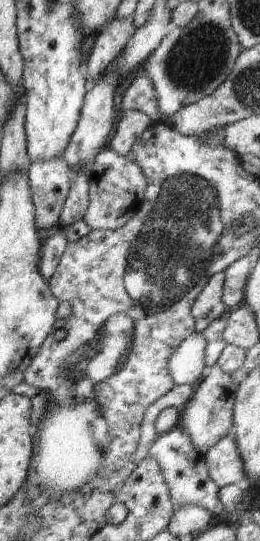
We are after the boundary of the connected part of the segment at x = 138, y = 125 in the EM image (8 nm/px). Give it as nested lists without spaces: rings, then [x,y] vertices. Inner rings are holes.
[[[120,111],[116,118],[116,132],[110,140],[109,148],[116,154],[128,157],[131,154],[131,146],[136,139],[150,126],[151,118],[140,111]]]

